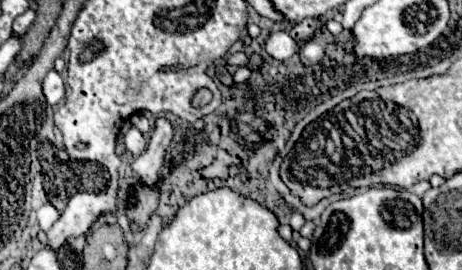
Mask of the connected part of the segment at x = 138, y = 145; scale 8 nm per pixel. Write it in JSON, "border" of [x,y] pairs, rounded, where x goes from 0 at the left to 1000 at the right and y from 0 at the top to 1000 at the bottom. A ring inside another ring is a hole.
{"border":[[[281,470],[281,478],[277,478],[277,493],[273,493],[273,507],[268,507],[268,530],[273,530],[273,552],[277,552],[290,581],[299,581],[303,567],[312,567],[312,552],[316,552],[316,515],[312,515],[312,500],[307,500],[294,470]]]}

